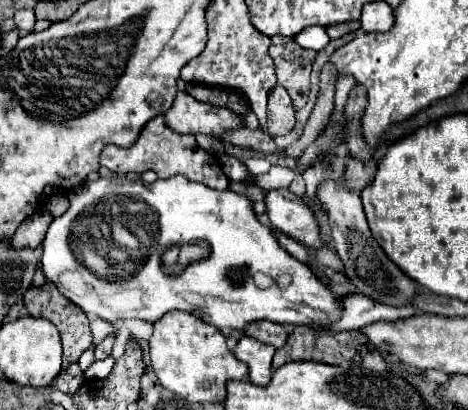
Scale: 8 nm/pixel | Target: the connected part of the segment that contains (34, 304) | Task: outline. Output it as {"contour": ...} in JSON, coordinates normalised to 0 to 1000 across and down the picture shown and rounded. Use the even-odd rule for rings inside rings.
{"contour":[[[98,688],[98,693],[90,693],[90,698],[68,698],[68,702],[51,717],[51,741],[56,741],[64,771],[73,771],[73,776],[85,776],[85,771],[90,771],[90,776],[107,780],[107,785],[128,805],[135,844],[132,902],[141,902],[150,888],[167,883],[171,863],[184,859],[184,854],[197,844],[197,810],[192,810],[192,795],[188,795],[188,776],[179,771],[179,761],[171,761],[171,751],[162,751],[162,741],[154,741],[145,727],[128,722],[120,693]],[[90,717],[120,717],[120,722],[90,727]]]}

